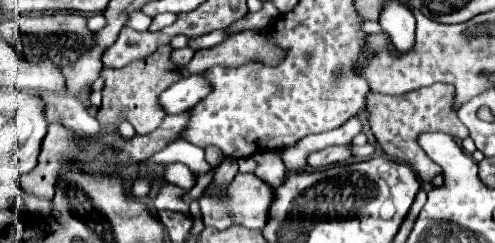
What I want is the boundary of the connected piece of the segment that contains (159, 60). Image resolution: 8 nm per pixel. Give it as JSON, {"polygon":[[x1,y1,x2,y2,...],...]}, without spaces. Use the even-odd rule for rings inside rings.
{"polygon":[[159,46,153,56,135,60,125,68,101,70,101,78,105,80,105,84,103,84,103,104,99,108,97,120,103,128,115,130,123,120,127,120,133,124,137,134,149,134,163,122,167,114,163,112,163,108,159,108,159,96,171,84,181,80,181,68,171,62,171,52,173,52,171,46]]}

